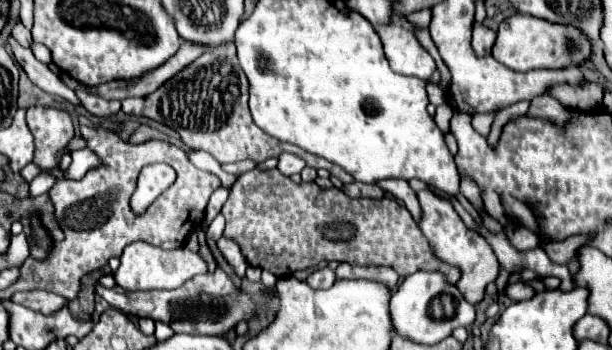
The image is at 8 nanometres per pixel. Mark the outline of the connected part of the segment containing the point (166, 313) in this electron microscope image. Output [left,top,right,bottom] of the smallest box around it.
[97,270,253,334]

